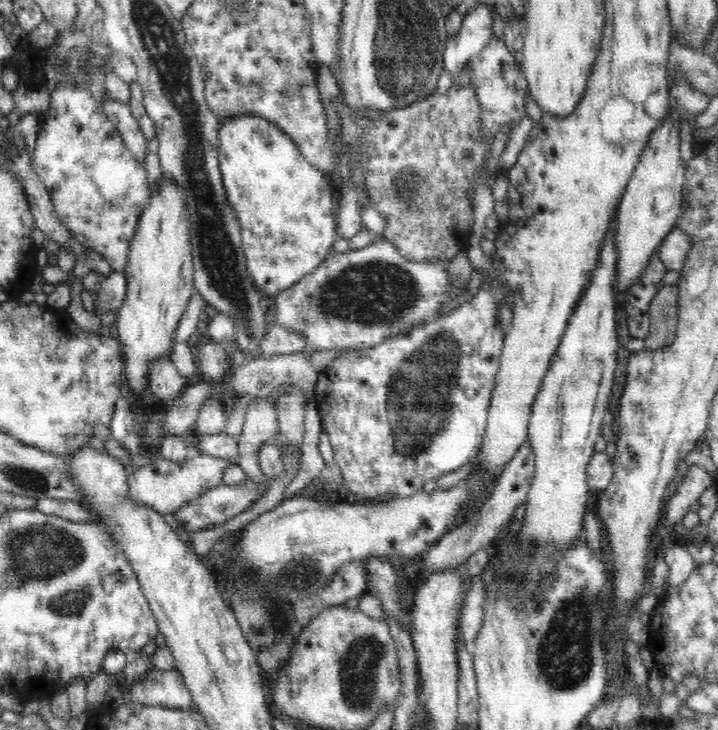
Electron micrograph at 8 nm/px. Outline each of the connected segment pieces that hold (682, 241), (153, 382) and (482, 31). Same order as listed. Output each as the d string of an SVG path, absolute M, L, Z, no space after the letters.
M676 227L666 235L660 248L658 248L658 255L660 255L660 261L666 265L666 269L676 270L680 273L690 248L692 248L690 235Z
M162 358L150 364L147 383L150 393L158 397L159 402L169 404L180 398L180 394L188 388L189 380L178 374L171 358Z
M479 4L465 14L457 33L448 34L442 51L443 70L457 76L468 64L469 57L480 52L494 37L492 6Z

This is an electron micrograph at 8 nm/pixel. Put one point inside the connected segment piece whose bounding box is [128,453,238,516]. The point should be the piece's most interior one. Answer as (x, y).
(162, 485)

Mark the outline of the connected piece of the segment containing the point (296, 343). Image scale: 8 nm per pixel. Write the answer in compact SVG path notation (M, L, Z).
M272 323L266 336L262 338L260 357L271 358L277 355L302 353L304 347L306 347L304 337L300 337L292 329Z

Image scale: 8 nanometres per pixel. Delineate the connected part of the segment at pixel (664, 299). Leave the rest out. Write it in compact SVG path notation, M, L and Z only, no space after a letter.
M663 285L652 299L649 336L644 338L648 350L665 350L675 342L678 325L678 287Z

